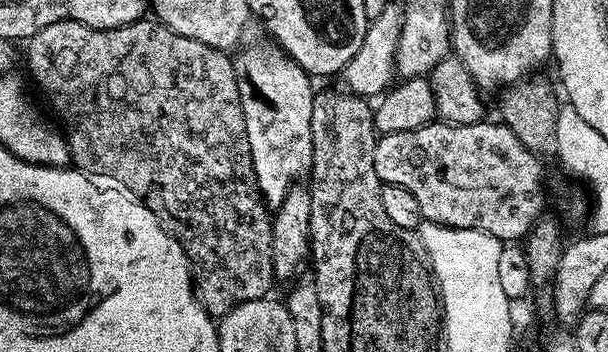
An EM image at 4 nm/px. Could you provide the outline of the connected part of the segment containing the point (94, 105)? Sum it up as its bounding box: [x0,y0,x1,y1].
[27,20,274,320]

